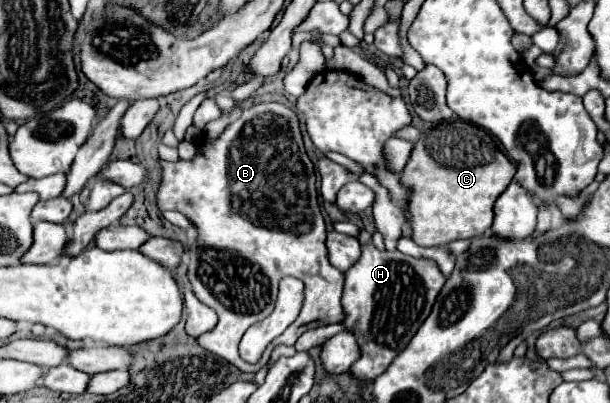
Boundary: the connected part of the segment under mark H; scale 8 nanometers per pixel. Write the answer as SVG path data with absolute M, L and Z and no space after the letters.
M373 245L363 247L363 257L345 273L345 319L341 325L351 331L361 349L361 357L351 365L349 373L361 383L373 383L393 359L409 345L431 305L445 283L445 275L431 259L417 259L401 251L377 251Z

